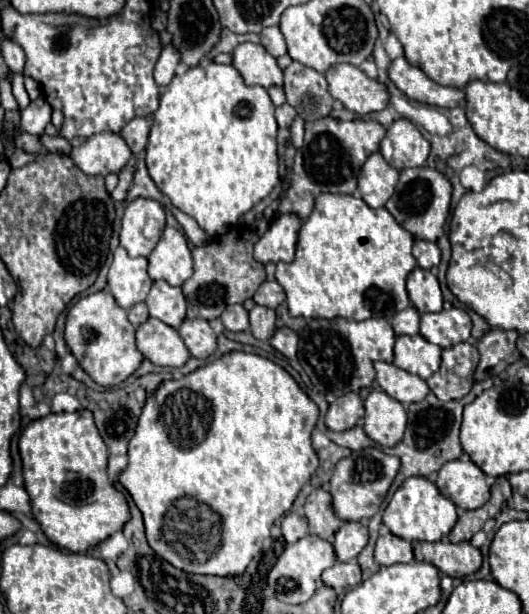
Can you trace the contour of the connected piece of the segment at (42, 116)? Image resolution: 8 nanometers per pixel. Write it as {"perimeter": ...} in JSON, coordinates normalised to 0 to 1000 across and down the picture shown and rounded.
{"perimeter":[[[74,156],[70,163],[59,163],[47,179],[40,179],[36,212],[74,221],[74,218],[81,218],[81,212],[93,199],[96,199],[96,173],[81,156]]]}

